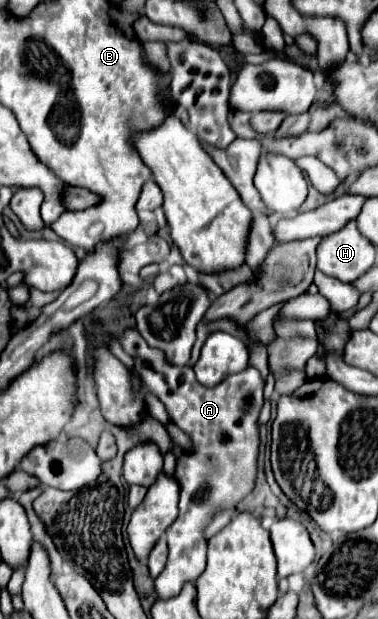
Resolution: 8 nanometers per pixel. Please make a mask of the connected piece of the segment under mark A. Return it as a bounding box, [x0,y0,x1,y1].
[123,328,263,600]

